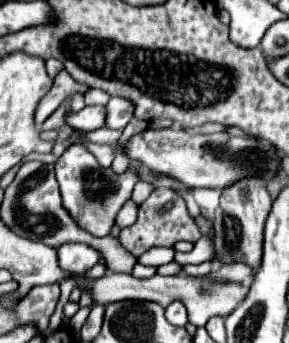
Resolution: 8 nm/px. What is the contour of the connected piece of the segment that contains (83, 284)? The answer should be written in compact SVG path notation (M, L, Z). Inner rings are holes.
M107 273L99 279L81 279L77 283L77 287L81 291L91 293L93 301L99 305L107 305L113 301L125 301L125 299L137 299L137 301L155 301L155 303L167 307L171 301L181 301L187 307L189 321L195 327L203 327L211 317L227 317L249 293L249 287L241 285L241 283L213 281L209 277L187 277L183 273L173 275L173 277L153 275L149 279L137 279L127 273Z

